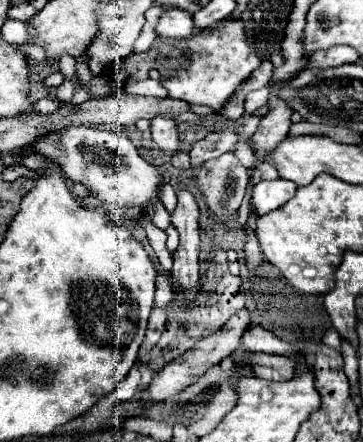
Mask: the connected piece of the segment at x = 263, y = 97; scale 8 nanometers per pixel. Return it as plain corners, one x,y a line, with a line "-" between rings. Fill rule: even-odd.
263,87
261,89
251,91
245,100
244,109
245,112
248,114
252,114
255,110
259,109
260,107
266,105
269,90
268,87

